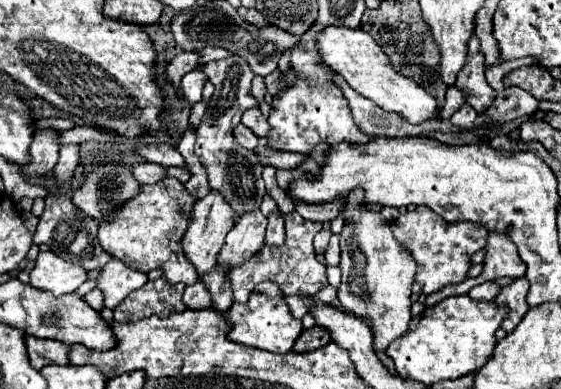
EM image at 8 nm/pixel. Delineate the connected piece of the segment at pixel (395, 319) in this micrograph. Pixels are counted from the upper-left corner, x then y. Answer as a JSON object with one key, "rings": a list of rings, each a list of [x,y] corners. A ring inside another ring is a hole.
{"rings":[[[356,187],[348,197],[344,197],[342,219],[344,229],[340,233],[340,249],[342,249],[342,283],[338,287],[340,303],[358,317],[368,317],[372,321],[374,331],[374,347],[386,349],[396,337],[404,335],[410,315],[410,287],[416,273],[416,263],[406,247],[402,247],[392,231],[390,223],[376,211],[362,209],[364,191]]]}

